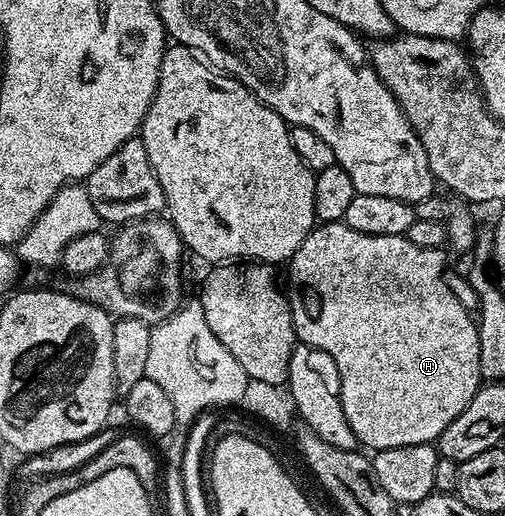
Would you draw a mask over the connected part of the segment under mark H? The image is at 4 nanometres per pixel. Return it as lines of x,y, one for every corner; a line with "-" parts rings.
341,220
315,224
313,231
306,236
304,243
300,243
300,247
288,262
290,268
288,300
290,314
294,320
294,336
301,344
310,345
329,358
337,369
344,415
348,415
348,427
356,431
359,446
367,450
377,451
437,442
438,437
448,427
448,423
452,423
452,419
456,419
456,415
460,415
460,411
464,411
464,407
472,403
479,385
483,384
478,326
471,310
464,308
449,289
447,274
442,271
446,265
446,257
442,253
444,252
441,248
429,249
417,246
405,235
364,235
364,231
352,231
352,227
348,227
346,222

